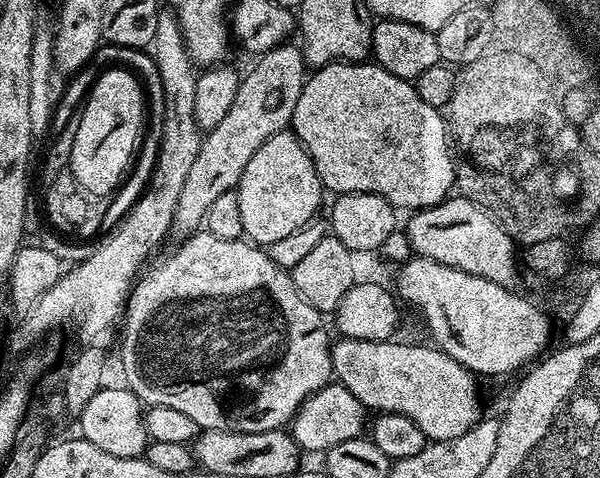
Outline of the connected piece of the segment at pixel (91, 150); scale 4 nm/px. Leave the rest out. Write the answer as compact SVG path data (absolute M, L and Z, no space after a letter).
M107 71L100 74L87 93L82 104L81 125L77 128L77 137L73 141L73 153L69 170L93 197L110 196L119 190L133 160L137 155L137 148L141 143L141 136L145 131L145 91L140 80L135 79L127 71Z

